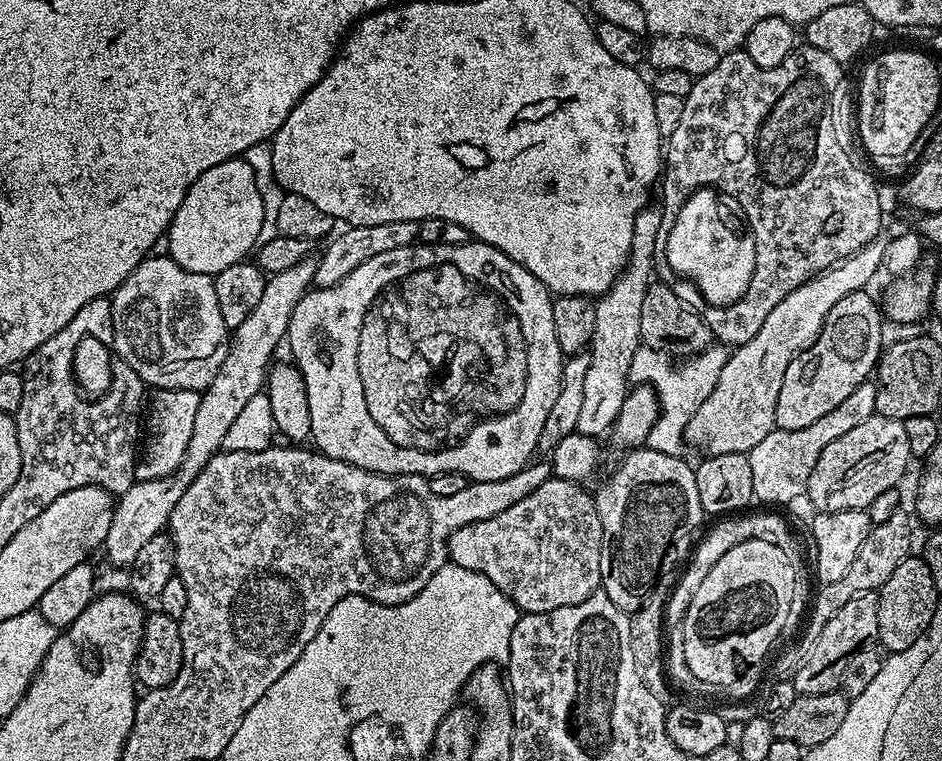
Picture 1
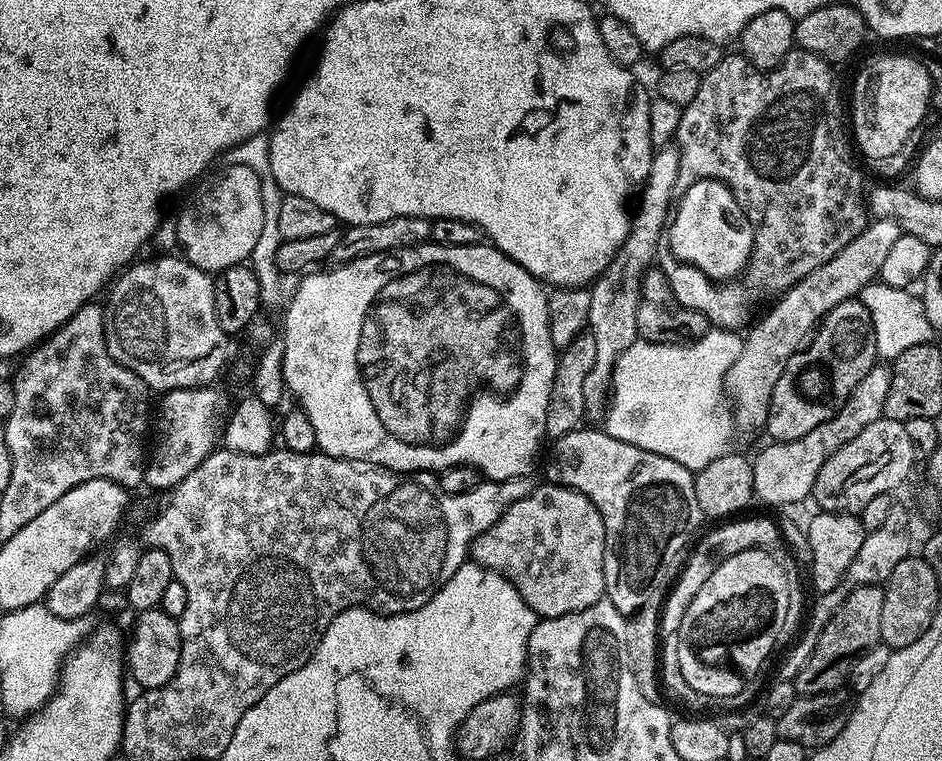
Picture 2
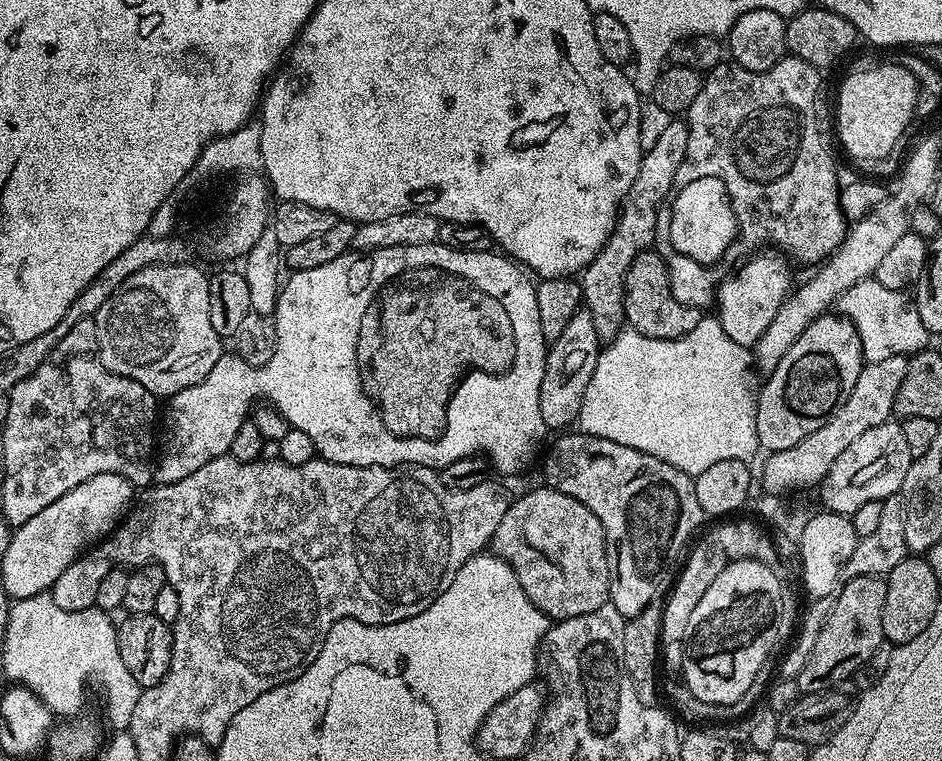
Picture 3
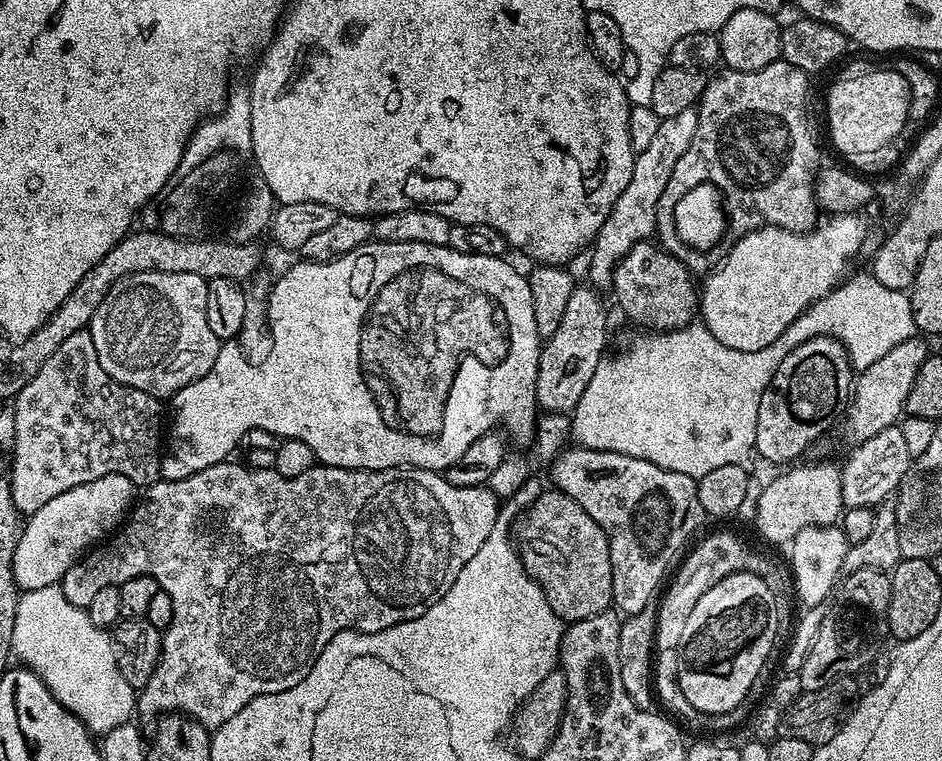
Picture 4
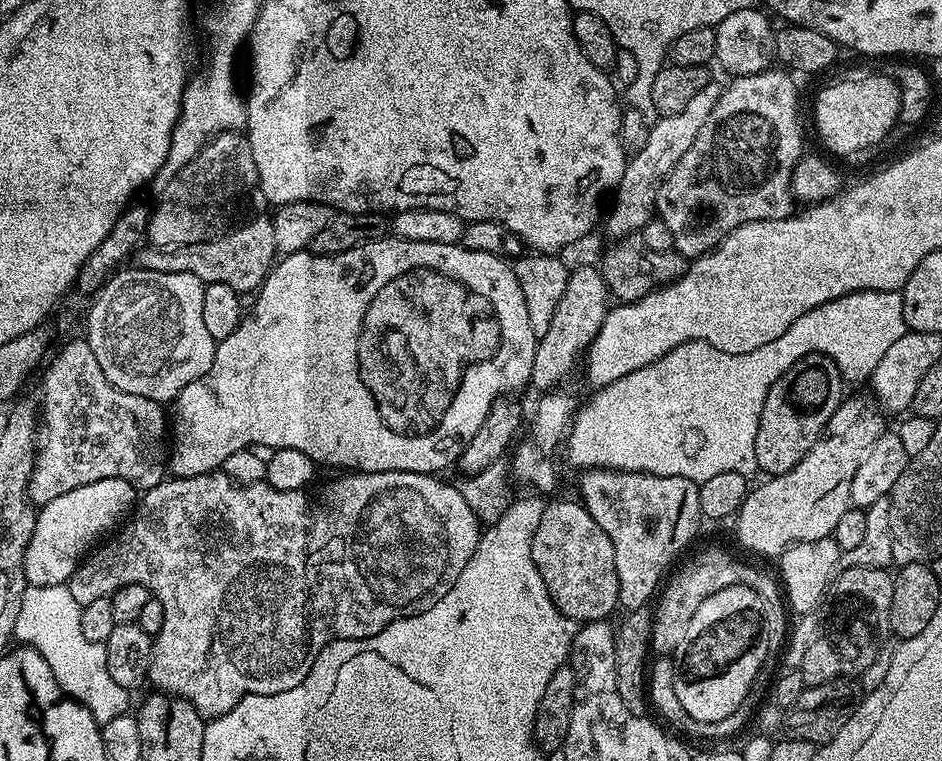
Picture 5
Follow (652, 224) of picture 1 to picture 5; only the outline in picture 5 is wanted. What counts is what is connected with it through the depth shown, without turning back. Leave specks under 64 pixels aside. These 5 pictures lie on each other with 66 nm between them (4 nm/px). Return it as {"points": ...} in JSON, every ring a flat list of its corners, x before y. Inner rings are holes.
{"points":[[709,82,702,86,702,90,698,90,698,94,694,94,684,109,678,110,678,114,660,116,649,127,646,146,627,157,624,173,616,181,614,195,611,197,612,209,606,212,609,237,619,238,639,233,644,230,640,228,654,220,657,215,656,199,662,182,666,182,670,170,674,170,678,158,682,158,682,154,694,146,694,138,698,138,698,130,702,130,706,118,710,118,710,110,714,110,714,102,718,102,721,91,719,83,716,85,716,82]]}

